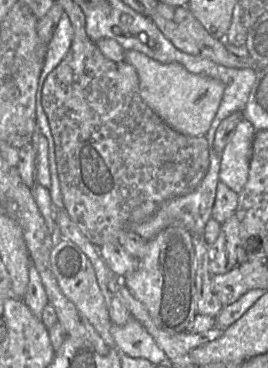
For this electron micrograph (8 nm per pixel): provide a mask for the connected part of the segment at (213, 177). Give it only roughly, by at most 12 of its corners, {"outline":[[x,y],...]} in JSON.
{"outline":[[220,155],[194,191],[166,200],[128,231],[150,240],[175,225],[202,236],[220,182]]}

